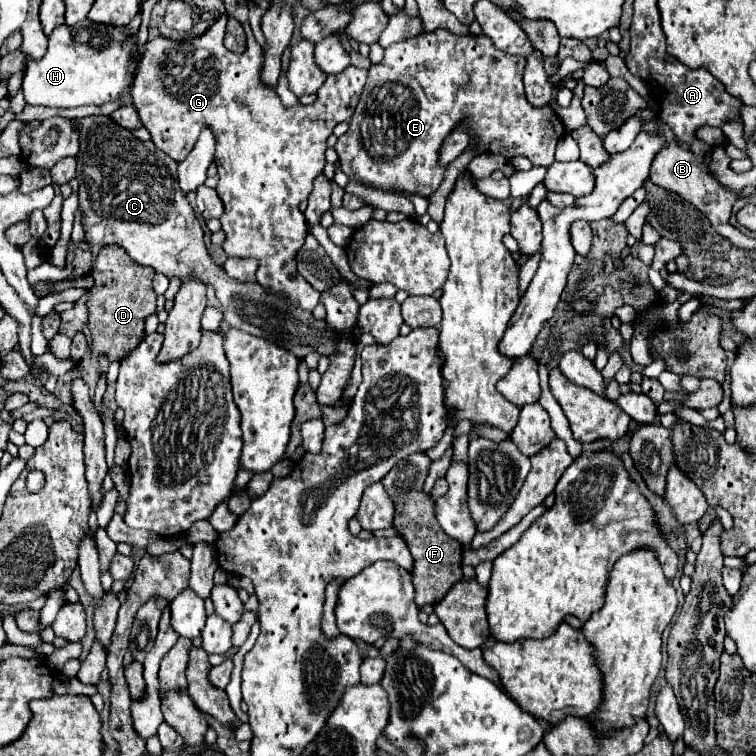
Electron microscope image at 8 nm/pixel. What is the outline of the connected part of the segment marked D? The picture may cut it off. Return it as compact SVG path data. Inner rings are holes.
M106 245L104 249L100 249L96 261L92 263L92 277L94 277L94 287L90 289L90 295L88 295L90 335L78 333L74 337L74 341L72 341L72 357L74 359L82 359L84 353L88 351L88 347L92 347L94 363L98 363L98 355L100 353L106 353L110 363L112 361L120 361L124 357L124 353L128 353L128 349L136 349L136 345L140 345L140 341L144 339L144 319L156 311L156 293L152 289L154 271L132 263L126 257L124 249L116 249L116 245Z

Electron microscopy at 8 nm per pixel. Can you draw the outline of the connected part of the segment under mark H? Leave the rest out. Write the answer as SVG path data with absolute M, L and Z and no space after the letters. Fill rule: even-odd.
M88 19L72 27L66 25L56 27L48 35L46 55L38 61L36 59L28 61L22 81L22 93L28 105L64 109L80 105L102 105L106 101L116 101L122 91L130 91L138 63L134 61L134 54L137 52L135 36L126 36L124 27L96 25ZM95 31L101 35L94 35Z

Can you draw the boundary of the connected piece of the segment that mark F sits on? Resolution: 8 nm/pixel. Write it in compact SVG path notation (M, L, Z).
M414 453L404 457L404 461L400 461L396 469L390 469L390 473L382 479L382 485L388 497L392 499L396 511L392 525L398 531L398 535L406 541L414 557L414 567L410 575L416 589L414 603L418 607L424 607L426 603L434 605L434 601L438 603L444 597L444 593L448 593L448 589L462 579L462 545L442 531L434 517L434 499L422 491L428 467L430 459L424 453Z

